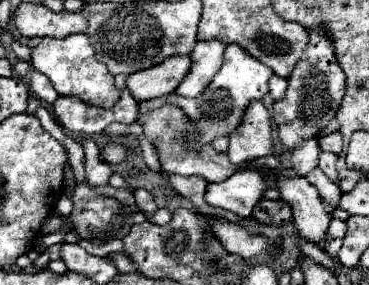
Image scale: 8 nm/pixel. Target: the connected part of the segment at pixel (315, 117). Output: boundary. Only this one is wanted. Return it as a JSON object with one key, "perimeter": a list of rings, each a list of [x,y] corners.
{"perimeter":[[[308,31],[308,35],[308,49],[288,77],[288,91],[284,99],[276,101],[272,107],[272,119],[278,125],[278,137],[286,147],[296,147],[302,141],[316,137],[328,125],[328,121],[334,119],[336,107],[344,95],[344,73],[334,59],[332,41],[322,31]]]}

